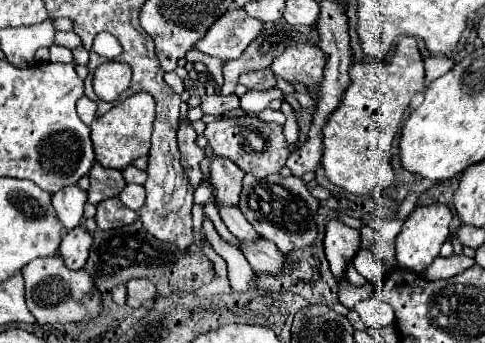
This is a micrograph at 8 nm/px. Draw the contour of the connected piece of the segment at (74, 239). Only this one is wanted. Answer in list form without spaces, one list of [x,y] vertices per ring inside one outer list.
[[[84,226],[66,232],[60,244],[60,256],[64,264],[72,270],[80,270],[90,256],[90,244],[92,244],[92,234]]]

